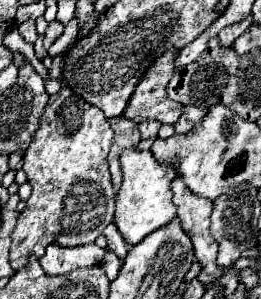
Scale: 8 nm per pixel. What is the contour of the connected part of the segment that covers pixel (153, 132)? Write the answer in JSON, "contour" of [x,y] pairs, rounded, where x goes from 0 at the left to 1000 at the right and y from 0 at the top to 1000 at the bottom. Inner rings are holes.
{"contour":[[[559,405],[559,411],[536,411],[529,418],[529,438],[536,438],[536,458],[544,465],[567,465],[567,458],[598,458],[613,425],[621,425],[613,405]]]}

